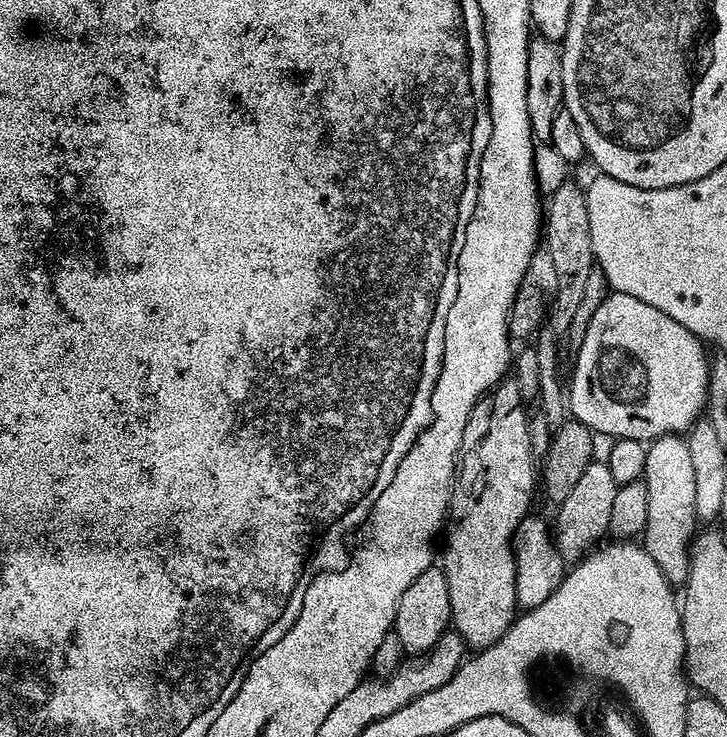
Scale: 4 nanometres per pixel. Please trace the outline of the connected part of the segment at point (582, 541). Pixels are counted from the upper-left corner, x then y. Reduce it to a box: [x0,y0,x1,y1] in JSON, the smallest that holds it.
[554,463,617,566]

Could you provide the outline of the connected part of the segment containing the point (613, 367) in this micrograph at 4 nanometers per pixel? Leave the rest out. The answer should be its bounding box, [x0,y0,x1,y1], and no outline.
[568,292,708,442]

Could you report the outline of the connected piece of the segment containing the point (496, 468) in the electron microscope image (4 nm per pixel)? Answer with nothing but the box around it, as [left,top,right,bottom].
[442,378,538,650]

